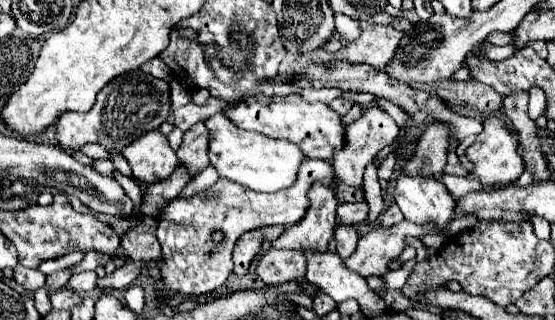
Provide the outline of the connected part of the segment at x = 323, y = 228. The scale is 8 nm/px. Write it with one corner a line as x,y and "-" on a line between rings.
313,185
309,191
311,207
307,215
293,227
285,229
279,239
273,241
275,249
293,249
293,251
315,251
315,253
327,253
329,241
333,239
337,219
337,199
333,195
331,187
325,185

